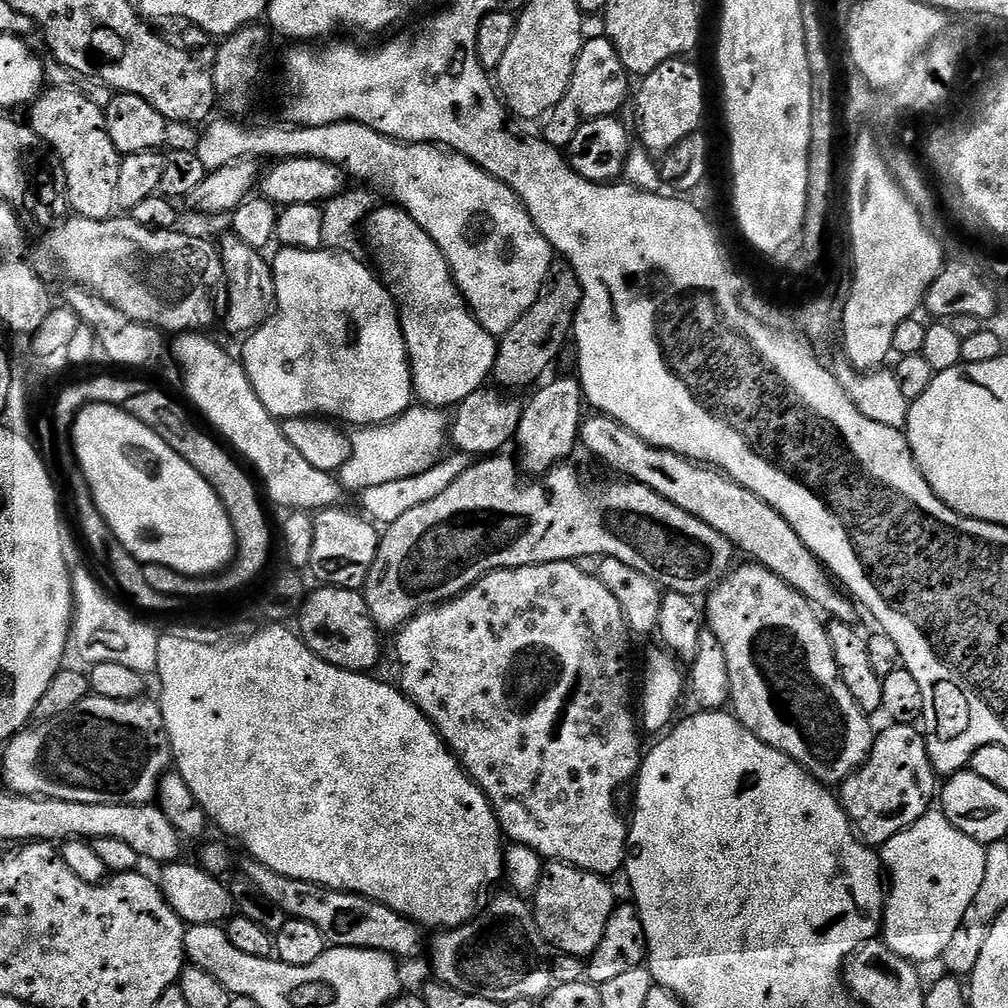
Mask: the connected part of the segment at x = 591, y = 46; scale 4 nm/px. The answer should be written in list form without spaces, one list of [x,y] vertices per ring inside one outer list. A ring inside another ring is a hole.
[[[603,34],[585,39],[582,50],[574,62],[574,70],[570,78],[568,92],[554,106],[543,121],[544,132],[542,139],[547,144],[567,149],[570,138],[578,134],[578,126],[590,122],[594,118],[617,115],[624,103],[629,103],[630,88],[628,92],[628,80],[630,73],[622,66],[622,58],[618,58],[618,50],[614,50],[611,40]]]

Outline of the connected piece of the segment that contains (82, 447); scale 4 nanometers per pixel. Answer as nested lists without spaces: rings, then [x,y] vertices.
[[[91,404],[72,421],[70,443],[74,449],[78,471],[84,475],[102,518],[110,526],[115,543],[126,546],[141,564],[158,564],[191,577],[210,576],[222,572],[233,563],[236,535],[218,494],[155,433],[150,425],[132,417],[114,404]]]

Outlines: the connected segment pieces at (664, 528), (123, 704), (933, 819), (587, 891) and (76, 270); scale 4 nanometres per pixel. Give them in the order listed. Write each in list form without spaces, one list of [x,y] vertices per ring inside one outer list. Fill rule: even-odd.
[[[493,454],[487,458],[477,459],[464,474],[458,477],[456,481],[451,482],[450,486],[443,490],[438,498],[433,498],[430,502],[414,507],[402,515],[402,518],[398,518],[396,522],[383,529],[378,554],[374,558],[374,566],[370,566],[370,574],[362,589],[364,601],[377,628],[385,633],[392,631],[395,633],[425,608],[431,608],[444,603],[445,600],[452,600],[456,596],[462,595],[469,586],[478,583],[487,572],[497,572],[503,568],[521,568],[535,564],[549,564],[559,560],[580,562],[583,561],[583,556],[596,556],[595,558],[609,556],[610,558],[618,558],[618,562],[626,562],[626,566],[634,566],[634,570],[638,570],[638,574],[646,574],[646,578],[650,578],[655,584],[660,585],[661,589],[699,597],[715,588],[733,567],[734,549],[732,543],[726,538],[722,538],[722,534],[718,530],[714,530],[714,526],[706,526],[706,522],[694,518],[694,514],[686,514],[686,510],[674,506],[674,502],[662,498],[644,484],[620,482],[624,484],[596,484],[591,488],[574,469],[568,468],[569,466],[557,466],[551,468],[543,478],[533,479],[531,481],[533,484],[524,485],[523,478],[525,479],[525,477],[522,475],[517,461],[513,457],[511,460],[510,457],[504,455],[508,454]]]
[[[90,694],[66,714],[36,726],[40,728],[17,732],[3,749],[3,787],[17,792],[19,796],[45,796],[58,798],[62,802],[153,803],[160,778],[169,771],[173,758],[160,705],[155,699],[148,699],[115,700]]]
[[[930,810],[918,822],[894,834],[879,849],[878,855],[886,869],[890,887],[884,901],[884,922],[882,939],[884,943],[902,958],[924,966],[927,960],[939,961],[943,957],[946,946],[950,946],[950,938],[954,938],[954,930],[966,918],[966,910],[970,910],[970,902],[974,902],[974,894],[982,890],[986,878],[986,847],[974,838],[962,834],[944,816],[943,811]]]
[[[545,863],[531,906],[536,913],[538,930],[557,953],[587,958],[592,955],[598,942],[602,942],[606,922],[610,922],[610,914],[618,903],[618,897],[608,884],[611,883],[605,877],[584,872],[572,864]]]
[[[73,215],[51,229],[44,240],[44,248],[54,263],[69,276],[73,285],[97,292],[126,318],[163,330],[168,334],[204,332],[221,319],[228,307],[228,279],[224,276],[224,263],[219,247],[200,236],[187,236],[181,230],[138,226],[131,218],[91,220]]]

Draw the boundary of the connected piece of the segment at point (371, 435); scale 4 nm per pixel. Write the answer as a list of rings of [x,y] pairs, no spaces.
[[[413,406],[386,424],[361,427],[351,433],[352,453],[340,467],[338,479],[345,489],[363,490],[422,474],[439,463],[445,455],[444,444],[446,448],[449,428],[445,413],[427,406]]]

